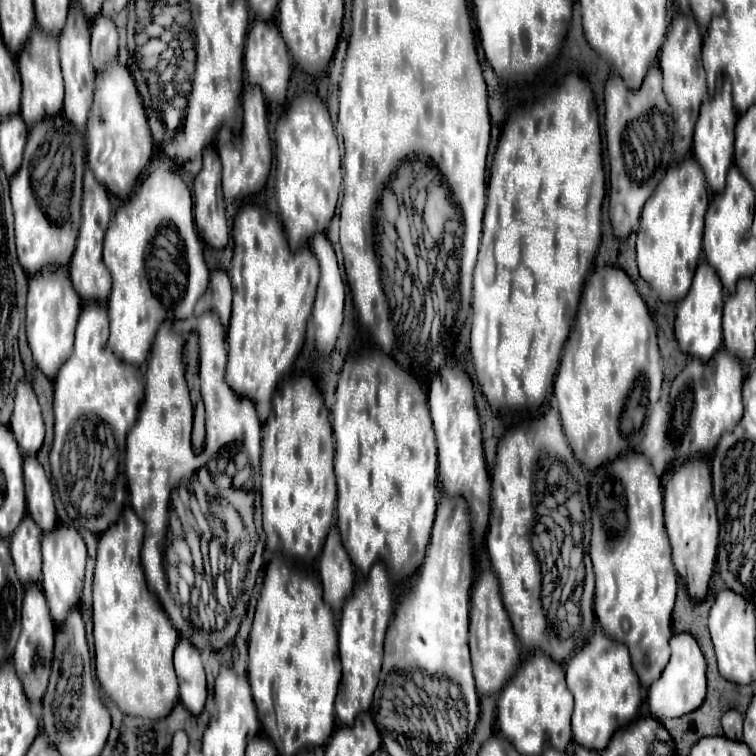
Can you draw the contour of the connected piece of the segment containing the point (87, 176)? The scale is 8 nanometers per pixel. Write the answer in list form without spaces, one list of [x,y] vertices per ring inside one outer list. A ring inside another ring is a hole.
[[[90,169],[84,173],[84,197],[82,197],[82,221],[80,221],[80,233],[78,233],[78,243],[70,261],[70,275],[72,275],[72,285],[76,291],[80,291],[80,297],[84,301],[96,299],[96,301],[106,301],[110,295],[110,275],[108,269],[104,267],[102,261],[102,241],[104,241],[104,231],[108,227],[112,209],[108,201],[108,191],[102,183],[96,181]]]

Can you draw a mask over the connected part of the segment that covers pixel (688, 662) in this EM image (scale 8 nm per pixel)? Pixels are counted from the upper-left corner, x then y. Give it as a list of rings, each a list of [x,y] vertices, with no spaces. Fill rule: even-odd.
[[[676,633],[670,639],[672,657],[662,675],[648,687],[648,709],[652,717],[664,719],[664,717],[682,717],[694,709],[698,709],[706,695],[706,661],[704,655],[696,643],[696,639],[690,633]]]

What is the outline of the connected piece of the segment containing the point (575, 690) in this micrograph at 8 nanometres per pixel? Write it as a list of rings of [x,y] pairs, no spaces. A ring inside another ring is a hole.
[[[598,623],[584,647],[566,661],[566,683],[576,701],[572,713],[572,735],[574,739],[580,739],[584,747],[596,747],[596,751],[604,749],[614,731],[624,727],[624,723],[630,723],[638,713],[640,681],[632,671],[628,647],[612,639]]]

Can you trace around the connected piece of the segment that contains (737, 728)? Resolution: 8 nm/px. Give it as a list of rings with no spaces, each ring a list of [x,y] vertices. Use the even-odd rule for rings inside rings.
[[[730,709],[724,713],[722,717],[722,727],[724,727],[724,735],[728,739],[736,739],[740,741],[740,731],[742,731],[742,715],[736,709]]]

